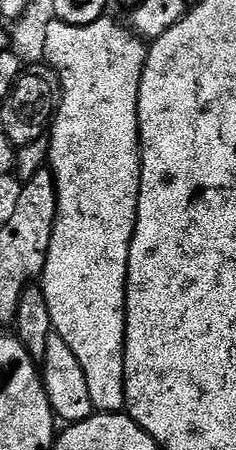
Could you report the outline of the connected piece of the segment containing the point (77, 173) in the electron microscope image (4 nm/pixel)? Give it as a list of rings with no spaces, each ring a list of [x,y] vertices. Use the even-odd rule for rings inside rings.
[[[106,16],[93,24],[71,26],[53,20],[42,34],[43,59],[58,84],[58,106],[50,126],[47,166],[56,182],[57,214],[53,225],[53,235],[49,251],[45,257],[45,268],[41,271],[39,285],[46,296],[47,309],[50,312],[52,333],[62,338],[87,380],[91,404],[94,411],[103,414],[116,414],[125,410],[125,285],[127,284],[127,268],[129,267],[129,245],[133,239],[134,226],[137,223],[138,196],[141,191],[141,154],[138,136],[138,94],[141,87],[142,68],[148,54],[146,45],[135,37],[128,29],[122,28]]]

